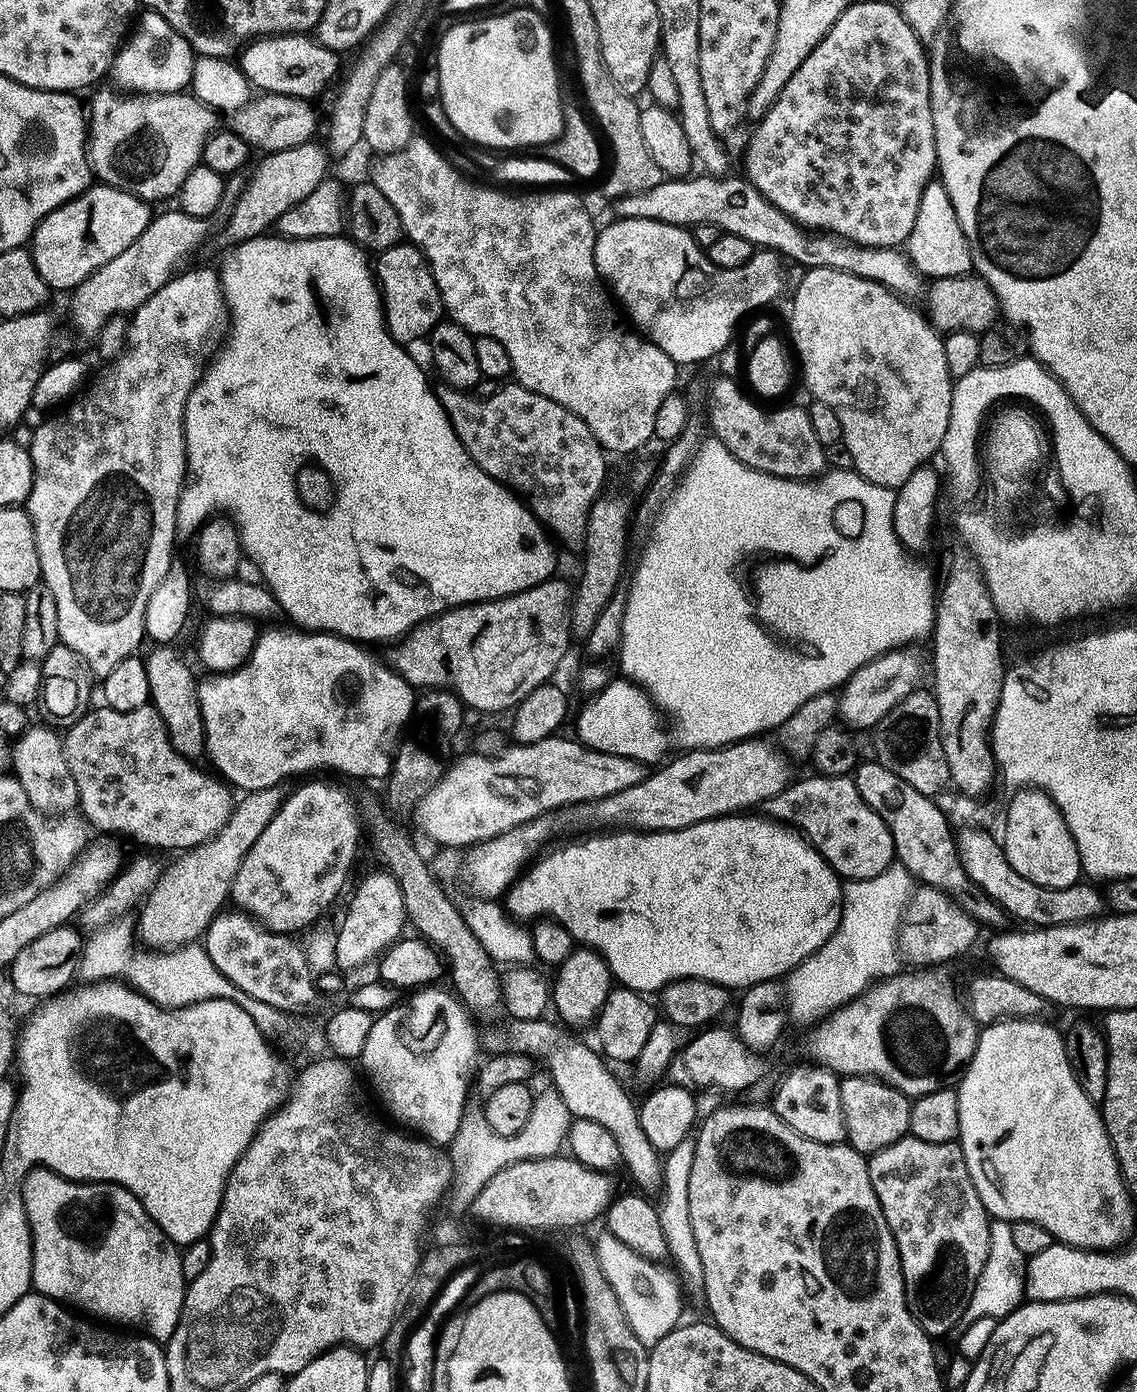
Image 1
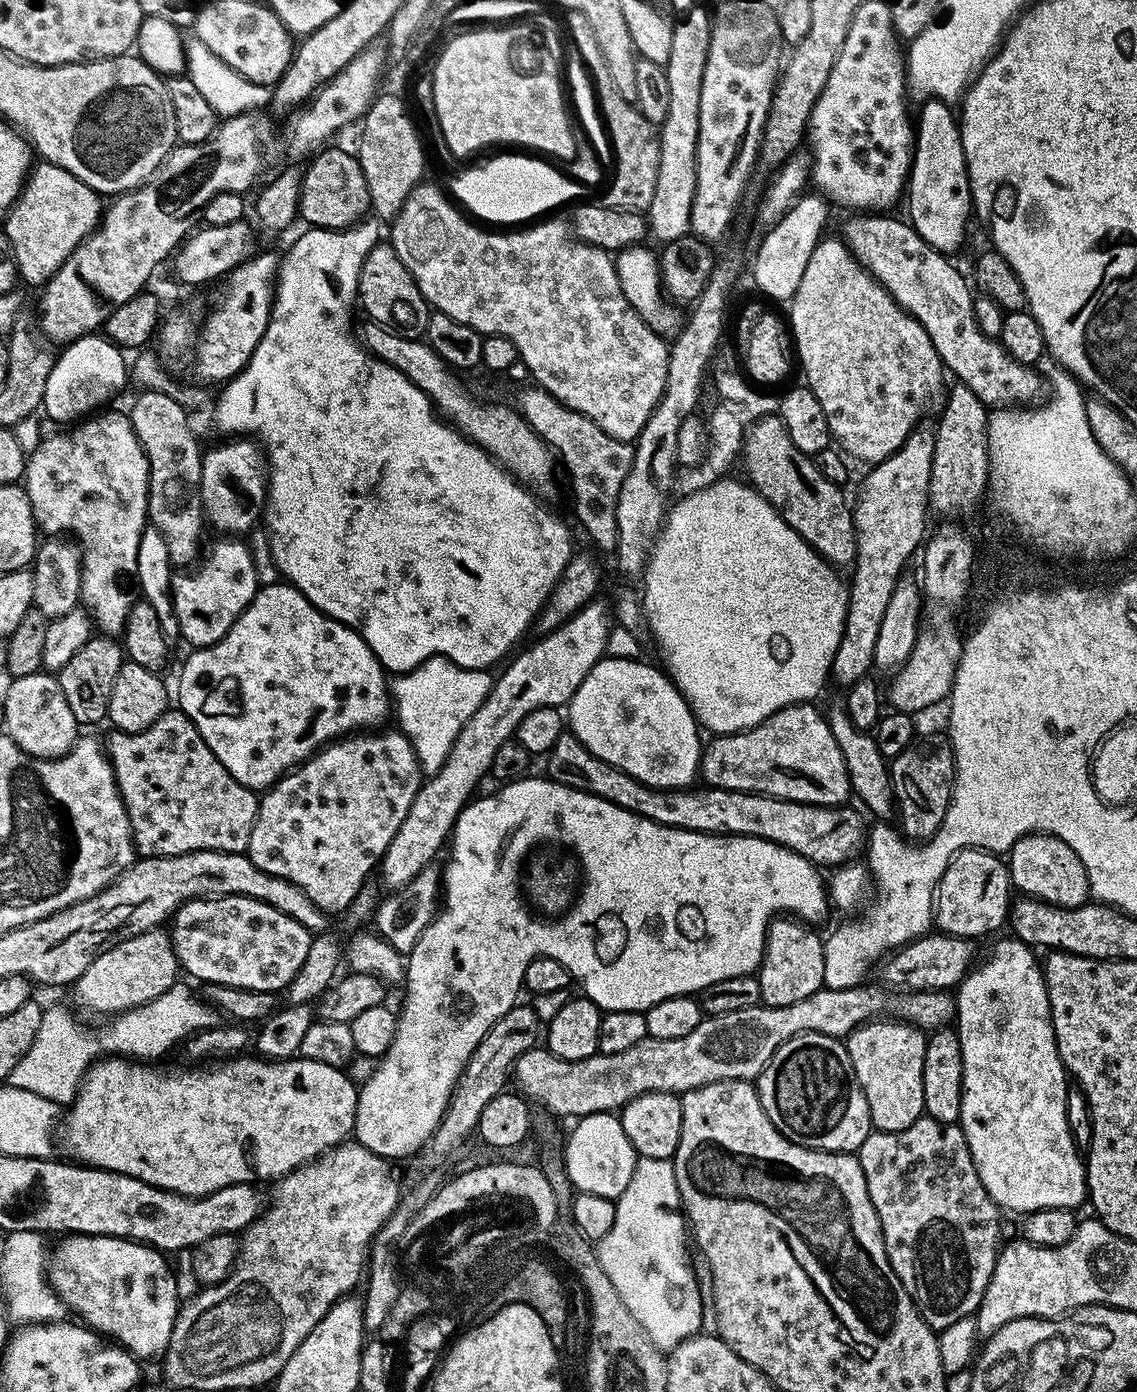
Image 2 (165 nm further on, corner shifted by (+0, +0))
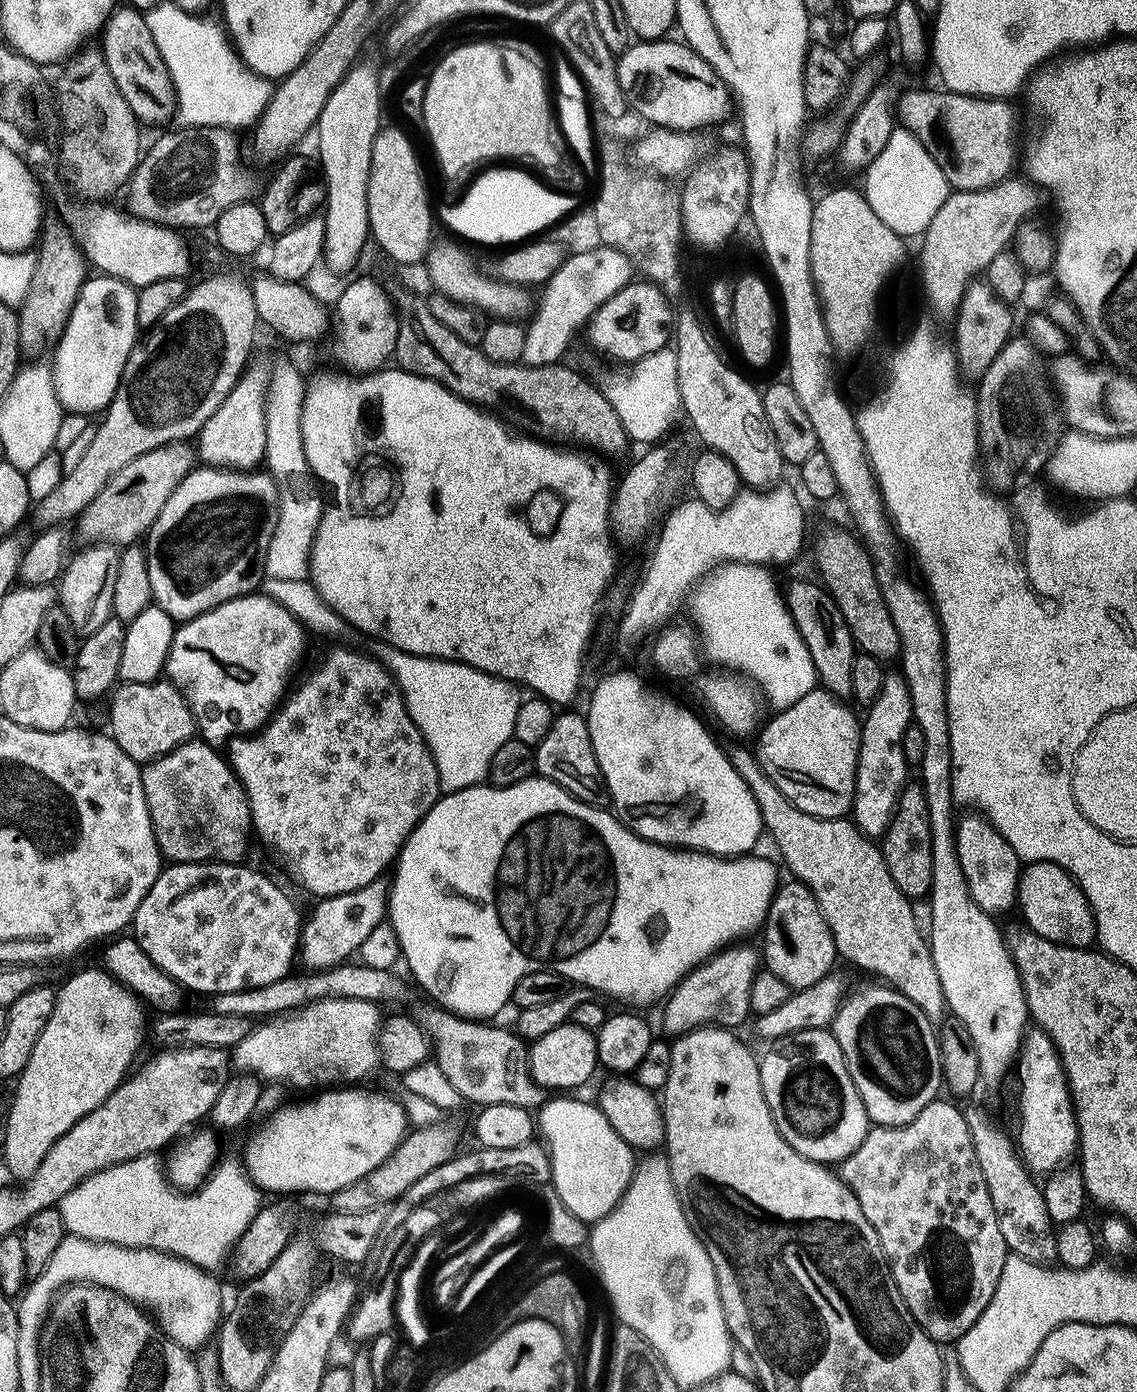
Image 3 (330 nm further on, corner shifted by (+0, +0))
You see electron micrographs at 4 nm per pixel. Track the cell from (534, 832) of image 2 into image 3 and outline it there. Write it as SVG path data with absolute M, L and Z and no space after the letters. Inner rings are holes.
M529 778L505 788L477 786L449 792L441 795L435 806L425 814L394 861L396 877L390 880L387 919L396 931L403 963L408 963L413 978L433 996L431 999L439 1007L470 1020L487 1021L495 1017L492 1016L495 1012L509 1007L514 986L518 986L526 974L543 968L554 970L573 985L583 986L601 997L613 996L616 1000L633 1000L636 1004L652 1004L655 1000L660 1002L683 980L687 972L694 971L720 949L748 938L755 928L757 931L763 925L778 887L776 868L766 857L745 854L729 858L711 856L709 852L669 848L666 844L643 840L611 811L604 811L608 810L576 800L552 780Z

